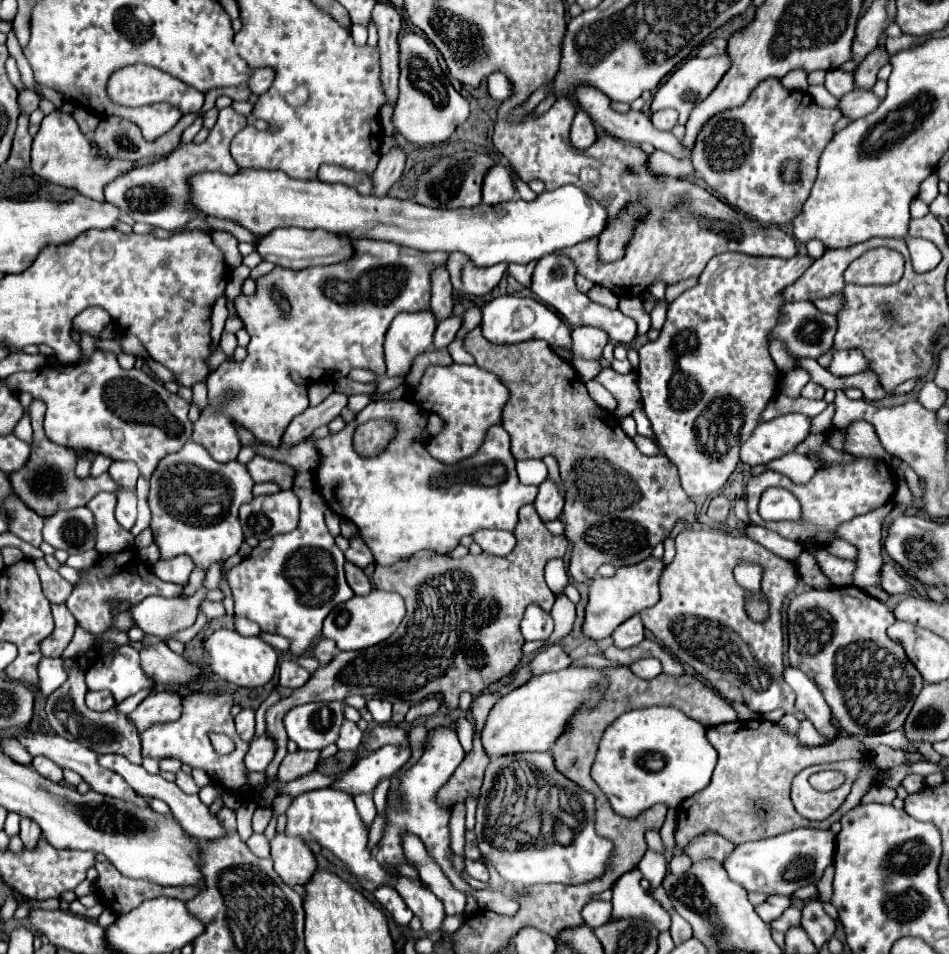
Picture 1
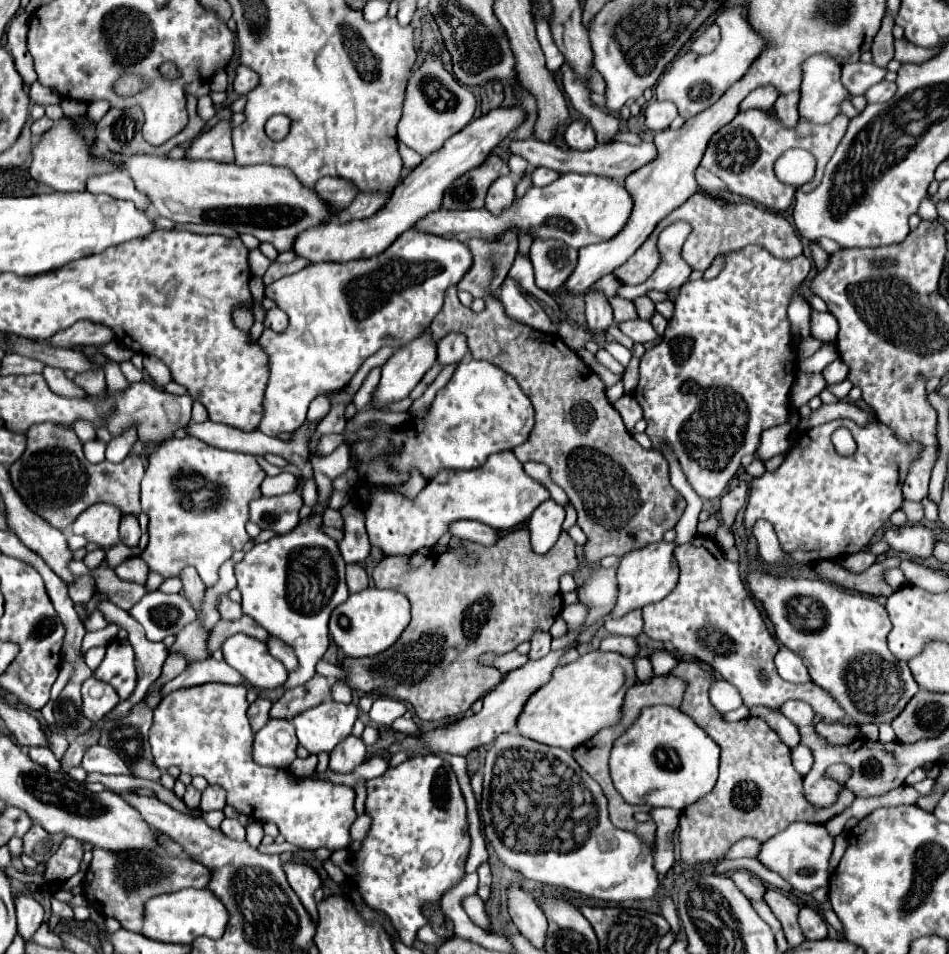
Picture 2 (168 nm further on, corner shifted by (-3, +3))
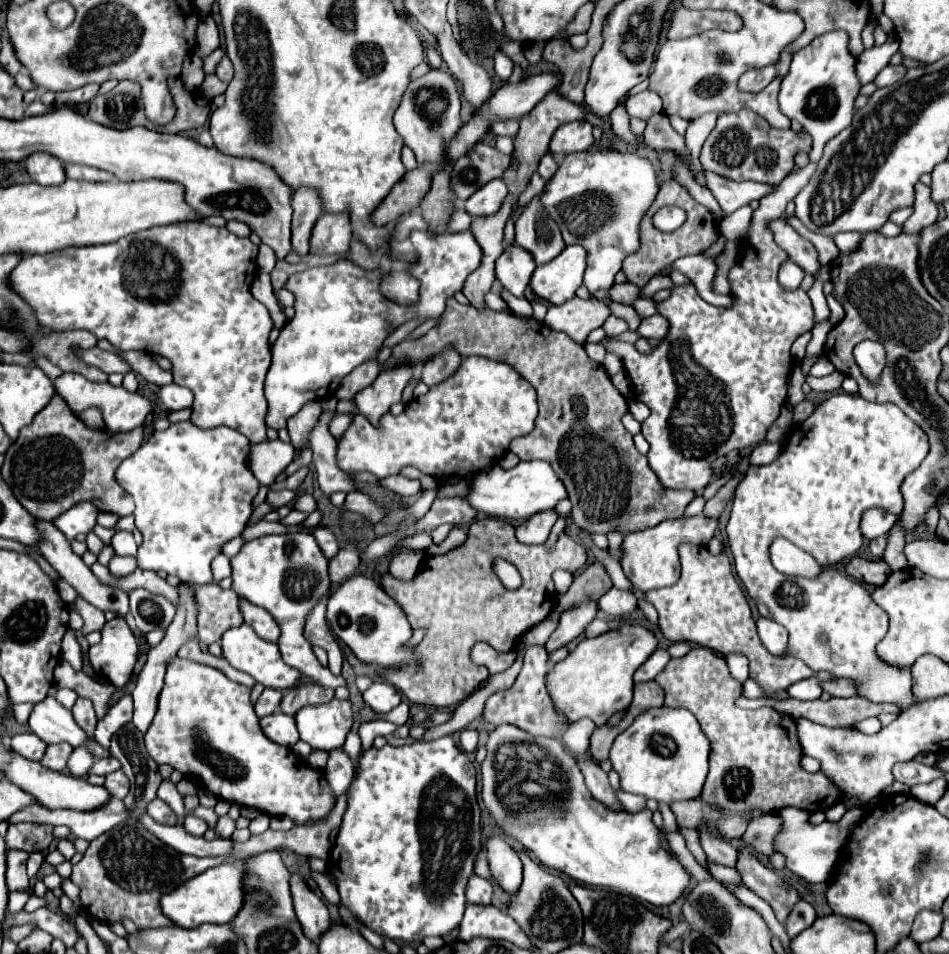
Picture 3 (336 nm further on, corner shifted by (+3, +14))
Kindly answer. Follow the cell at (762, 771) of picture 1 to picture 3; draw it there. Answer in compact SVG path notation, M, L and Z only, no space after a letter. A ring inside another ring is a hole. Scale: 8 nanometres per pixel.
M703 646L693 648L687 656L673 658L655 682L665 690L665 706L687 708L693 712L711 742L709 774L701 798L671 804L679 826L697 828L697 824L709 820L721 836L739 838L747 828L741 814L749 808L779 812L785 806L795 806L807 812L819 812L841 800L839 788L835 788L823 772L811 774L801 768L803 750L791 716L773 708L741 710L735 706L735 700L743 694L743 682L731 676L721 654ZM711 804L731 810L731 816L717 814L711 810Z

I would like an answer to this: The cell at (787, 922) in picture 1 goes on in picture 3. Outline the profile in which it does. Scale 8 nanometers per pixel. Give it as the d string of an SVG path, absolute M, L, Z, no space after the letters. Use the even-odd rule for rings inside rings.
M707 860L707 870L709 870L717 880L723 880L723 882L741 882L739 876L737 876L737 870L735 870L735 868L719 866L719 864Z

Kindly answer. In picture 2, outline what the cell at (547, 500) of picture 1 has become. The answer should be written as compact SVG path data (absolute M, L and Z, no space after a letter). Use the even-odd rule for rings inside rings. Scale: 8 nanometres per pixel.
M553 499L543 501L533 511L529 519L529 529L531 529L531 545L537 553L547 553L555 545L563 521L565 521L565 509Z

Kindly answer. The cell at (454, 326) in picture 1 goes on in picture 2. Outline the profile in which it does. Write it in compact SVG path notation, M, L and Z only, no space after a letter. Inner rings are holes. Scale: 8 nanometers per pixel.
M451 331L437 343L437 361L443 365L459 363L467 351L469 351L467 349L467 337L463 333Z

